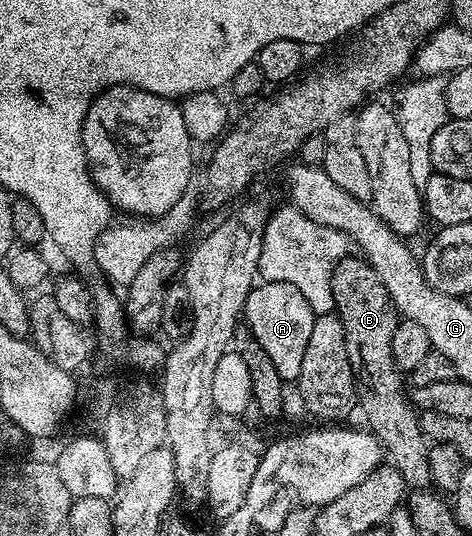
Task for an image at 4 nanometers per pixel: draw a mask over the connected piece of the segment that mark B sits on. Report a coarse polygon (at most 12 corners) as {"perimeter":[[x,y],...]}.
{"perimeter":[[368,261],[332,275],[359,411],[405,485],[432,484],[390,350],[398,323]]}

